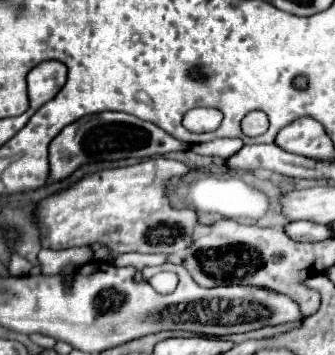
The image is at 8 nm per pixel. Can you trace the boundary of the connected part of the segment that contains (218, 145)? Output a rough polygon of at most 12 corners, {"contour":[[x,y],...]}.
{"contour":[[214,139],[192,145],[190,151],[206,157],[236,155],[242,139]]}

